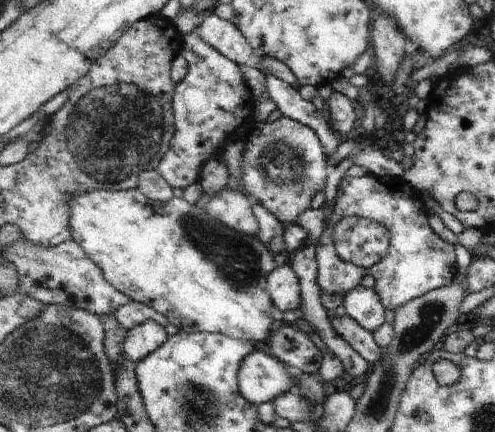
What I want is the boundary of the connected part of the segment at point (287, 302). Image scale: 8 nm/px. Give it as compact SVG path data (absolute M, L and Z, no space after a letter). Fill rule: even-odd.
M287 262L284 266L275 268L267 276L267 292L271 294L271 300L275 302L277 312L290 310L303 310L303 294L297 273Z

